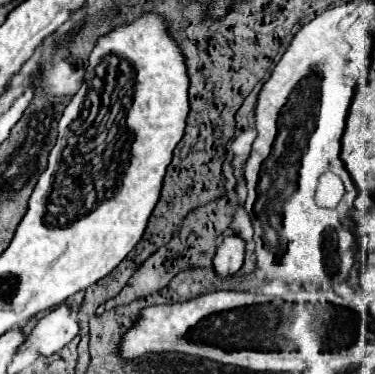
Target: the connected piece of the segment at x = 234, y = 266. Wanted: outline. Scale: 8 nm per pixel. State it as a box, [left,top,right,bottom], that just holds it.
[213,233,245,279]

